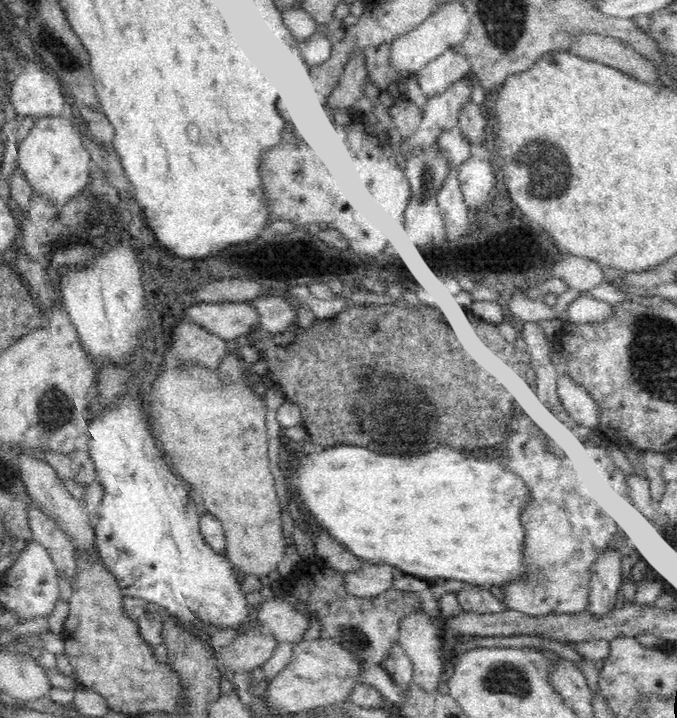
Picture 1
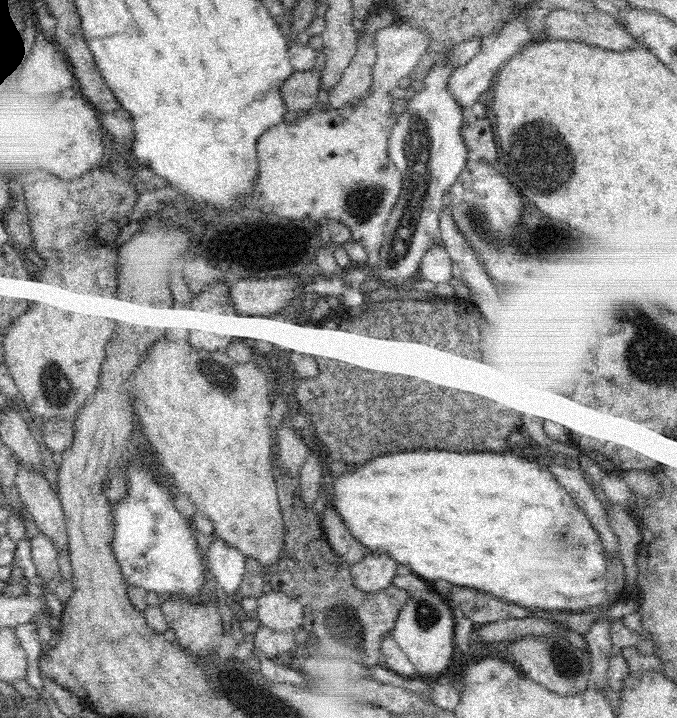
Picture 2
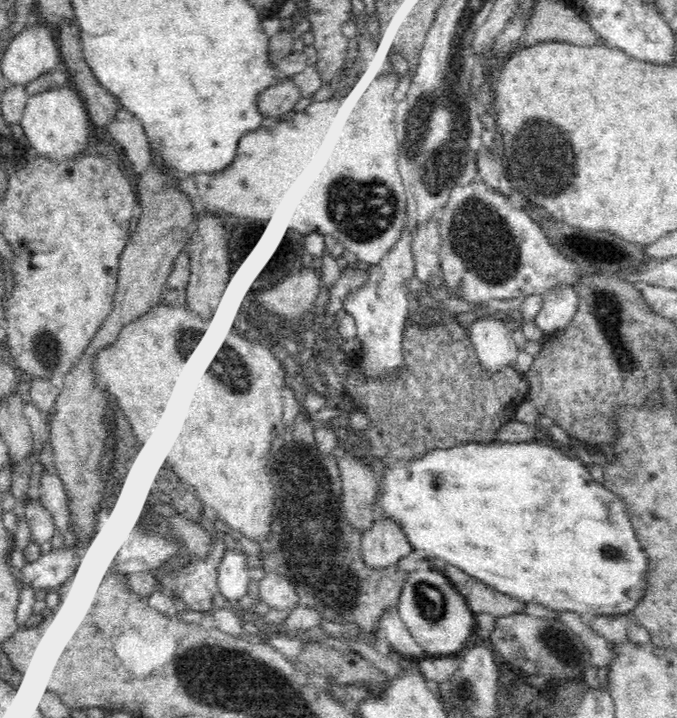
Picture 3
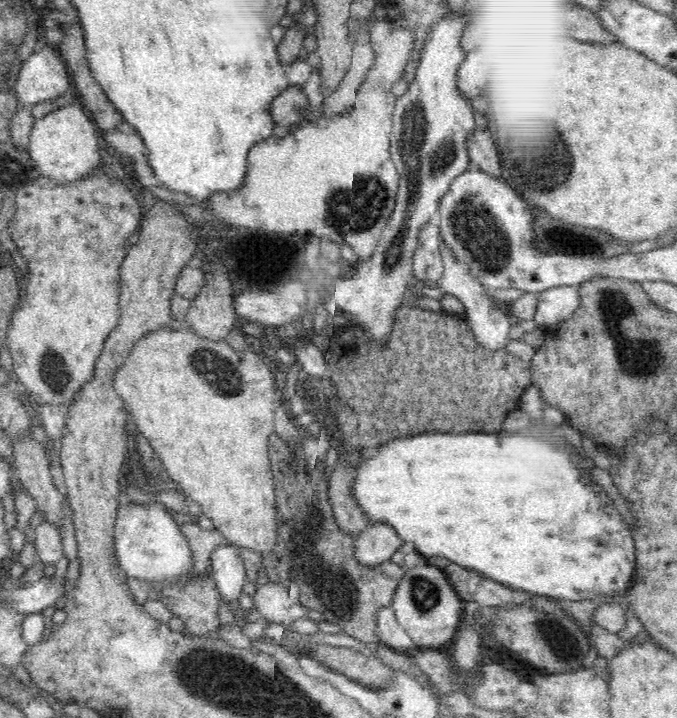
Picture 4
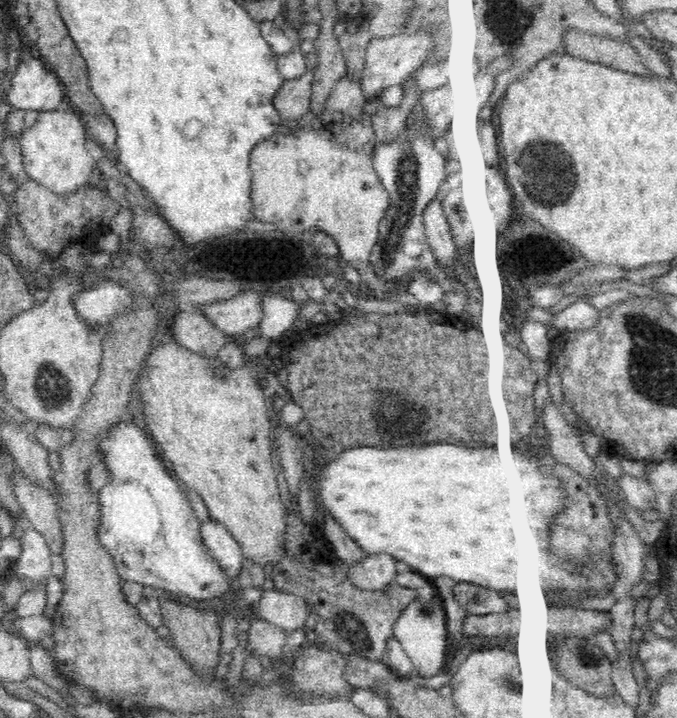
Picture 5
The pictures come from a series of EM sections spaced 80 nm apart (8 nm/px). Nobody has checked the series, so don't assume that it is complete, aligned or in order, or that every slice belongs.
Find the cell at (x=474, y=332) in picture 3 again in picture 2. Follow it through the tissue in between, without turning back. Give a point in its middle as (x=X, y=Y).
(x=466, y=267)

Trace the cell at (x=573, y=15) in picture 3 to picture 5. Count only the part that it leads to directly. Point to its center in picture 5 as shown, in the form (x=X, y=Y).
(x=596, y=48)

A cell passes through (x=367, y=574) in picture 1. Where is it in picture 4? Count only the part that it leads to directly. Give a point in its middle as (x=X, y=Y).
(x=378, y=546)

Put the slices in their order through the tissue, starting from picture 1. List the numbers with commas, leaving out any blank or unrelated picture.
1, 5, 2, 4, 3

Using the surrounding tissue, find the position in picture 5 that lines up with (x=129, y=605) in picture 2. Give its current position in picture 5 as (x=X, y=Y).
(x=123, y=595)

